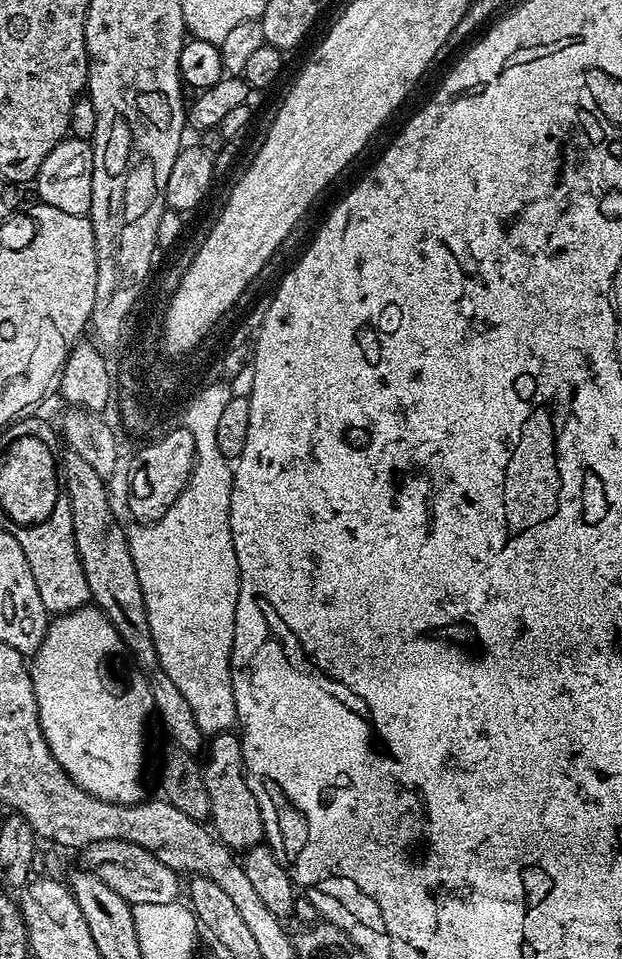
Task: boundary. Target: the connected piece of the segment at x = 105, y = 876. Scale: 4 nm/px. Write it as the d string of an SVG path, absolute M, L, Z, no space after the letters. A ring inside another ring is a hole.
M107 839L94 842L81 849L79 853L81 869L94 873L106 882L116 894L131 905L168 905L179 899L182 892L182 880L179 873L158 860L152 851L137 843L122 839ZM181 880L181 884L180 884Z

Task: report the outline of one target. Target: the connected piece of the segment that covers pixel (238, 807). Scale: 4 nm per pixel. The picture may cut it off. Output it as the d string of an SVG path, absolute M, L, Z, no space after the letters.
M232 730L217 733L216 736L207 741L207 752L208 757L203 757L202 760L202 771L206 782L206 794L210 798L211 831L233 852L243 854L264 840L264 823L262 822L262 810L258 810L258 802L254 798L254 794L250 794L250 786L246 786L244 759L242 758L239 735Z

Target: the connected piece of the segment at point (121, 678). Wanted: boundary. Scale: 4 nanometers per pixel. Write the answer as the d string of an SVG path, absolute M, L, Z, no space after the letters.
M85 606L75 608L72 612L59 613L49 623L42 646L38 646L35 656L31 657L30 671L32 673L34 696L38 702L38 716L42 726L42 734L50 746L50 754L54 754L54 758L58 758L58 766L62 766L62 770L66 770L66 774L70 774L74 778L74 782L78 782L78 786L82 786L82 790L86 790L106 802L114 802L115 804L141 803L146 796L144 784L140 781L140 771L144 768L144 731L148 728L148 715L151 717L154 712L152 695L148 689L146 678L139 668L136 667L135 663L126 659L124 643L118 634L118 630L114 630L110 618L106 618L106 614L101 608L95 606Z

